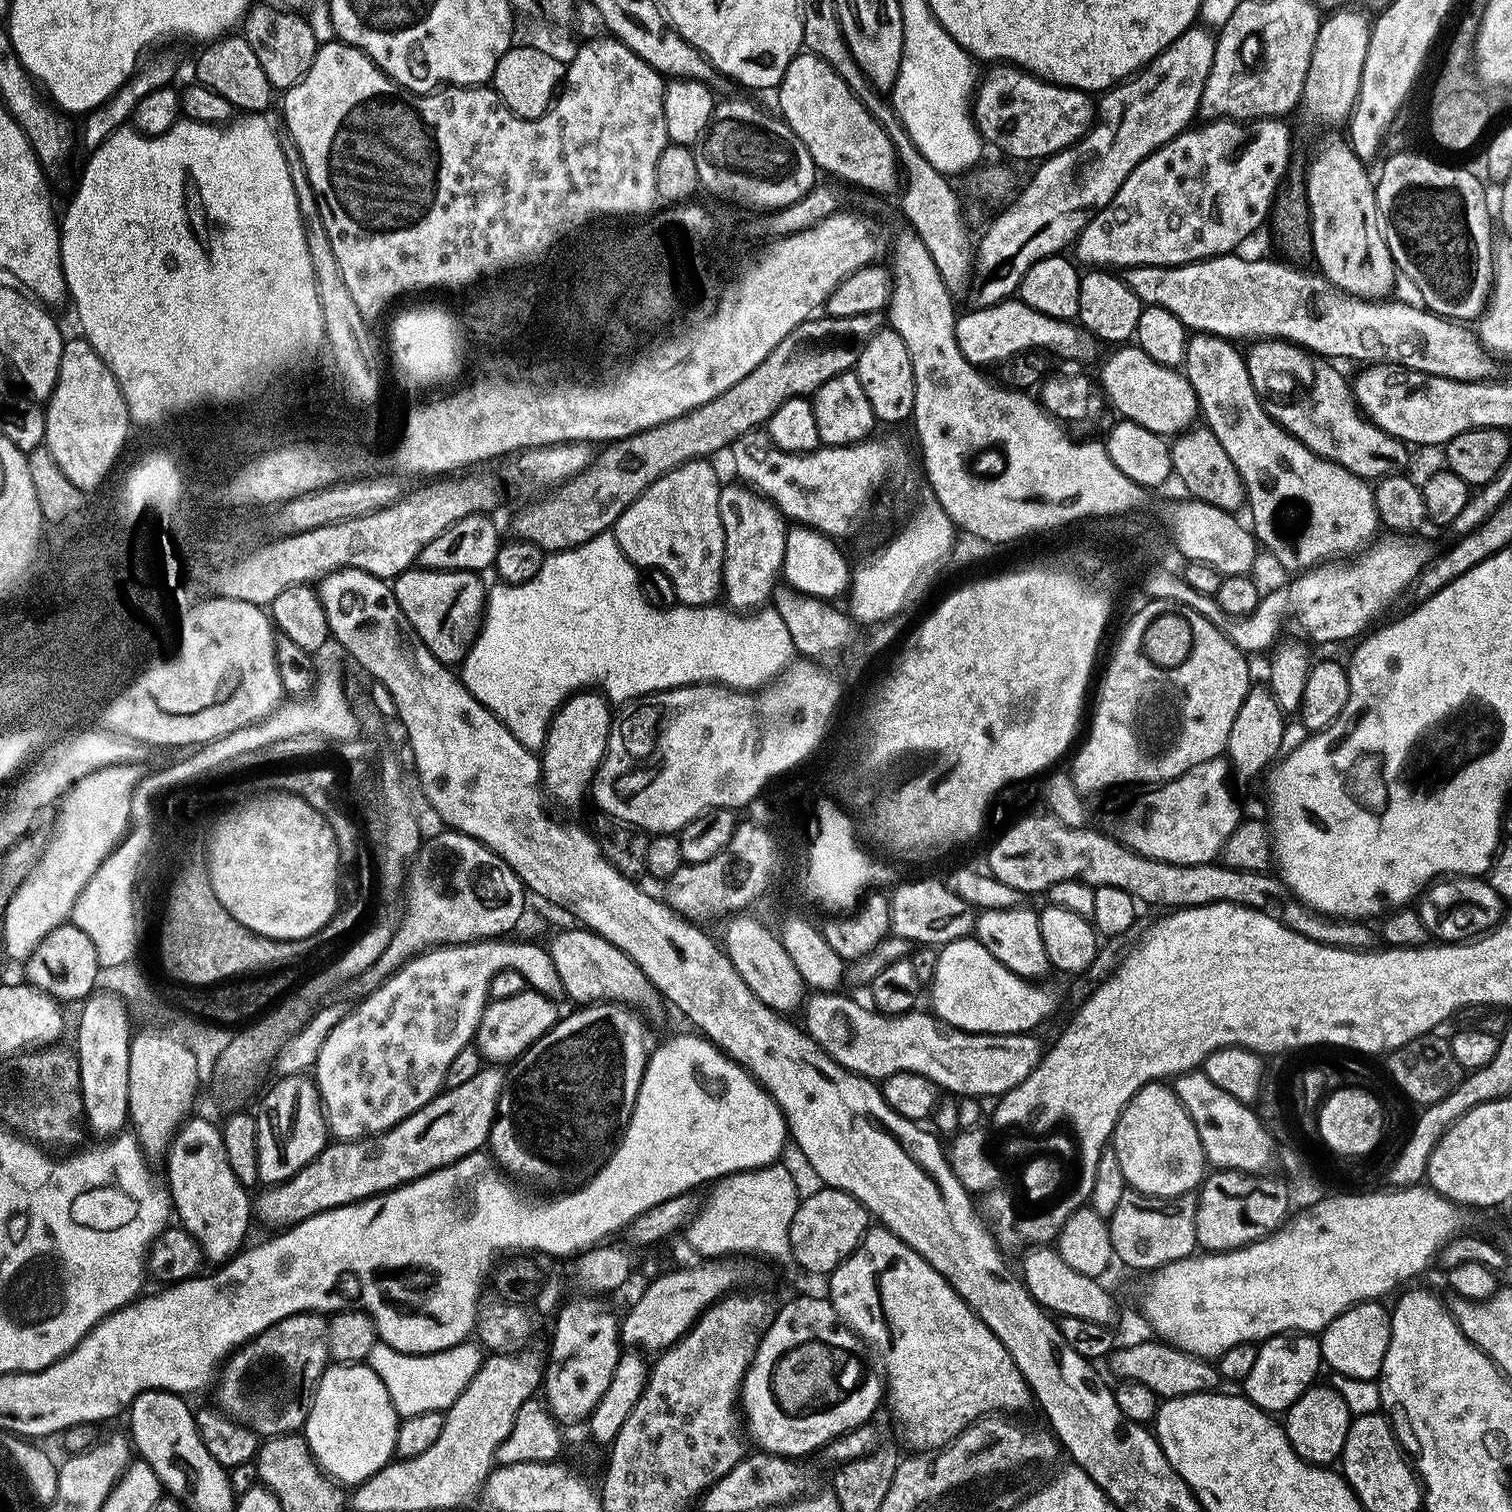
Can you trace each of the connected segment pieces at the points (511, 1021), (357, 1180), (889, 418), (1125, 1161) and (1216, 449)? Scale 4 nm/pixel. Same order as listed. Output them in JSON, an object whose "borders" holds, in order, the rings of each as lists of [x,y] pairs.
{"borders":[[[[525,990],[514,998],[492,1000],[484,1009],[480,1028],[474,1037],[474,1046],[481,1059],[490,1064],[506,1064],[515,1061],[538,1038],[542,1038],[556,1024],[555,999],[535,990]]],[[[484,1066],[481,1067],[478,1074],[474,1074],[474,1078],[470,1078],[470,1082],[462,1082],[462,1086],[454,1086],[447,1090],[441,1091],[439,1096],[435,1096],[430,1102],[426,1102],[426,1106],[422,1106],[422,1110],[418,1110],[398,1124],[394,1126],[389,1132],[381,1132],[379,1136],[369,1136],[359,1142],[332,1142],[324,1147],[320,1153],[304,1168],[298,1170],[296,1176],[290,1177],[288,1180],[281,1182],[281,1184],[273,1184],[265,1187],[259,1197],[258,1195],[254,1200],[254,1216],[257,1221],[260,1220],[264,1224],[284,1224],[280,1226],[291,1226],[299,1223],[306,1218],[310,1218],[319,1212],[325,1212],[331,1208],[341,1208],[347,1204],[357,1204],[360,1200],[368,1200],[371,1196],[382,1196],[385,1192],[391,1192],[393,1188],[401,1188],[403,1184],[409,1184],[411,1180],[418,1179],[419,1176],[430,1174],[439,1168],[445,1168],[453,1164],[455,1160],[461,1160],[469,1156],[471,1152],[479,1152],[487,1145],[488,1135],[490,1134],[490,1126],[496,1121],[496,1107],[498,1106],[498,1098],[500,1093],[506,1087],[506,1072],[500,1066]]],[[[891,330],[876,332],[874,338],[866,342],[854,371],[858,382],[862,382],[862,390],[866,390],[866,398],[877,421],[896,424],[911,417],[914,410],[914,370],[906,342],[902,342],[898,333]]],[[[1153,1082],[1139,1088],[1134,1098],[1128,1100],[1112,1132],[1110,1146],[1118,1154],[1125,1185],[1129,1189],[1145,1192],[1147,1196],[1187,1196],[1199,1189],[1206,1175],[1206,1161],[1198,1130],[1175,1091],[1164,1082]]],[[[1193,426],[1183,434],[1177,435],[1171,441],[1172,469],[1175,479],[1184,483],[1189,497],[1203,503],[1210,503],[1226,512],[1235,513],[1236,508],[1244,508],[1246,493],[1244,483],[1234,466],[1230,462],[1230,454],[1222,450],[1222,442],[1214,438],[1214,434],[1206,426]]]]}

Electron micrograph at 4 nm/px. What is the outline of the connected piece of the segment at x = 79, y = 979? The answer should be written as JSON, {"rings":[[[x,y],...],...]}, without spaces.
{"rings":[[[71,922],[59,924],[53,932],[46,934],[44,941],[36,947],[23,968],[25,974],[28,975],[26,977],[28,984],[59,1002],[83,1001],[92,995],[98,984],[96,979],[102,975],[98,950],[95,948],[94,942]]]}

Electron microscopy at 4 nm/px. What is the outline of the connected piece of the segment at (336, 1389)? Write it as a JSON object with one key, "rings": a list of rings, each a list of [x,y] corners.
{"rings":[[[367,1362],[333,1363],[324,1369],[312,1396],[310,1414],[302,1435],[308,1441],[312,1456],[322,1471],[344,1486],[355,1486],[368,1480],[393,1459],[398,1417],[382,1386]]]}

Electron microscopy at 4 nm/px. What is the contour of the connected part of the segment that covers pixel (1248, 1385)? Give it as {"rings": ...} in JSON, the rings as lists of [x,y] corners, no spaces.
{"rings":[[[1315,1335],[1272,1336],[1259,1345],[1258,1359],[1254,1361],[1250,1374],[1246,1374],[1242,1381],[1242,1392],[1250,1403],[1261,1408],[1263,1412],[1284,1414],[1294,1402],[1298,1402],[1298,1398],[1302,1398],[1306,1389],[1317,1383],[1316,1375],[1320,1368],[1322,1369],[1320,1342]]]}

